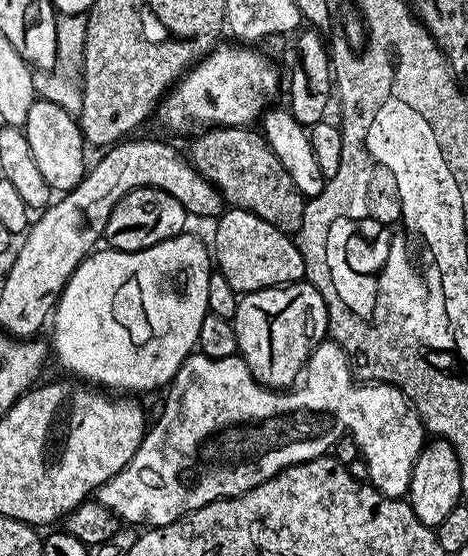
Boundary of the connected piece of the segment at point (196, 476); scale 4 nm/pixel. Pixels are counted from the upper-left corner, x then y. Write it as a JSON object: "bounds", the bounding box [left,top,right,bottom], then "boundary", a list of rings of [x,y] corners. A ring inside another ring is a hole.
{"bounds":[94,341,426,529],"boundary":[[[334,341],[317,343],[312,348],[312,353],[308,356],[308,362],[304,365],[302,378],[295,385],[287,389],[264,387],[250,373],[244,359],[241,359],[239,354],[235,353],[232,356],[222,357],[221,359],[211,359],[204,354],[193,353],[189,355],[187,361],[181,365],[176,376],[168,384],[166,388],[168,396],[164,399],[164,408],[161,409],[160,416],[156,419],[156,424],[153,427],[151,424],[145,430],[144,439],[138,445],[132,460],[117,475],[110,477],[110,481],[103,483],[95,491],[94,498],[96,502],[106,505],[106,509],[114,512],[117,519],[125,524],[135,525],[140,529],[165,527],[180,520],[184,514],[188,514],[192,510],[201,509],[203,506],[210,505],[211,502],[218,502],[220,499],[227,499],[228,496],[240,495],[244,491],[251,491],[253,487],[266,482],[268,478],[274,477],[279,471],[292,467],[296,463],[305,463],[311,459],[327,456],[333,450],[337,438],[347,433],[356,442],[356,449],[362,463],[364,459],[364,467],[368,470],[368,475],[366,474],[367,482],[371,483],[373,487],[378,488],[386,497],[404,499],[408,494],[414,461],[426,442],[426,428],[421,423],[420,416],[416,414],[416,410],[408,402],[407,397],[398,388],[392,386],[392,384],[375,381],[355,381],[356,383],[352,383],[352,379],[354,380],[354,371],[350,366],[349,356],[344,348],[338,346]]]}

